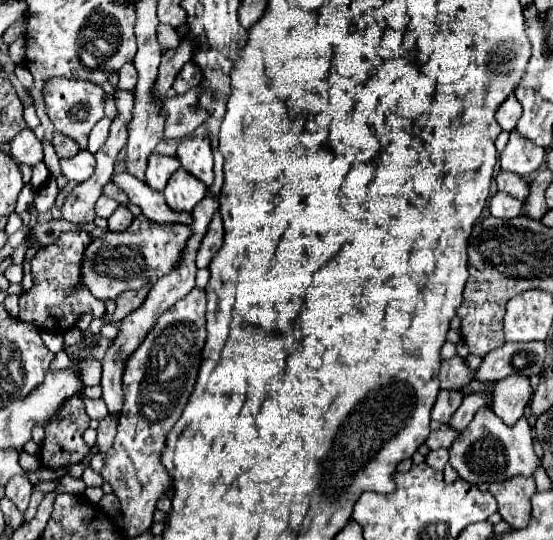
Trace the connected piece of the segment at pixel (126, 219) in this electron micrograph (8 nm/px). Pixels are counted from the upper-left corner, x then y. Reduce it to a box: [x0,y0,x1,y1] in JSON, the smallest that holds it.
[108,206,132,230]

